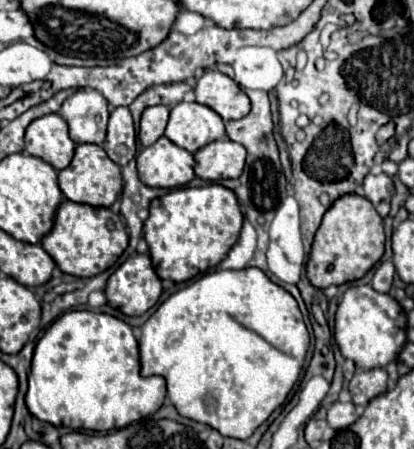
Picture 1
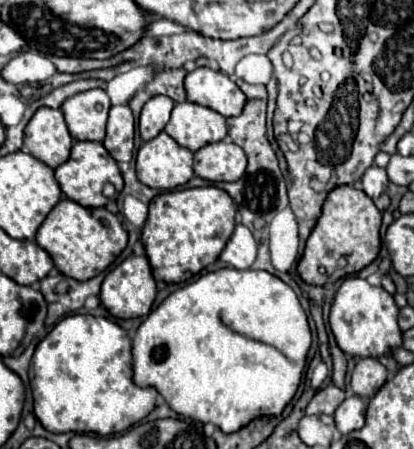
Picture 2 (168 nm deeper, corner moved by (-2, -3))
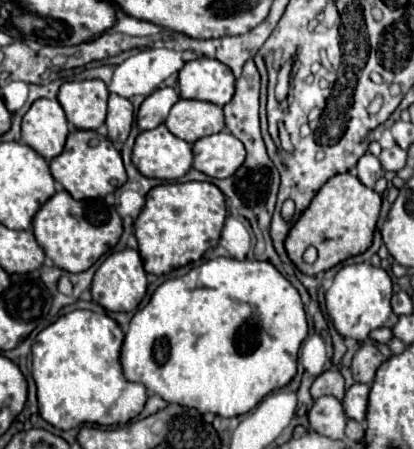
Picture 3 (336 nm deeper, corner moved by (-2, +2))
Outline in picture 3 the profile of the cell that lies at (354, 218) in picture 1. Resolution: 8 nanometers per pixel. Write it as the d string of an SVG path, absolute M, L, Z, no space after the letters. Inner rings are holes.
M348 172L332 176L314 196L308 210L294 222L286 238L286 252L292 264L300 272L316 276L318 272L326 272L346 258L364 254L372 246L372 234L380 214L380 202L382 198L374 190L366 188L356 176L350 176ZM308 246L318 248L318 260L314 264L306 264L302 258Z

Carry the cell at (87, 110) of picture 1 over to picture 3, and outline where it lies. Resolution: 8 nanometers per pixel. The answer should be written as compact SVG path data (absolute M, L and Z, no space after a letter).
M102 80L66 82L58 92L58 102L74 128L98 130L106 120L108 88Z

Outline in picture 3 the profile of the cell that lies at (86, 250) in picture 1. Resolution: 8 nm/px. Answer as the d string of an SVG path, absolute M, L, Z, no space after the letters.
M66 190L56 192L34 216L34 236L44 254L66 272L86 272L122 236L122 218L104 200L74 200Z

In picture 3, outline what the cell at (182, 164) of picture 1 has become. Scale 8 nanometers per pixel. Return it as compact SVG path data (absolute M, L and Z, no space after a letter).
M160 124L154 130L138 134L132 162L148 178L178 180L192 168L192 146Z

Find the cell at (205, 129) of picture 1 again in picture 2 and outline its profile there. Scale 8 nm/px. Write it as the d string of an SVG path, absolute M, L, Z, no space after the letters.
M184 101L176 103L172 109L172 117L164 129L178 145L198 151L208 143L222 141L226 137L226 119L198 103Z

